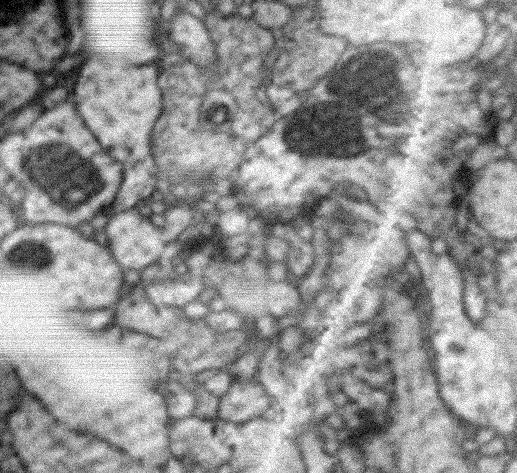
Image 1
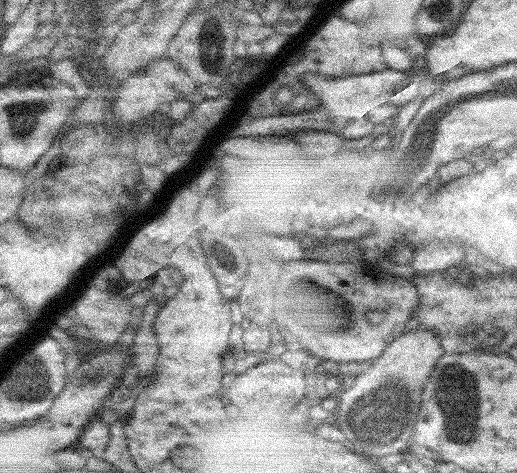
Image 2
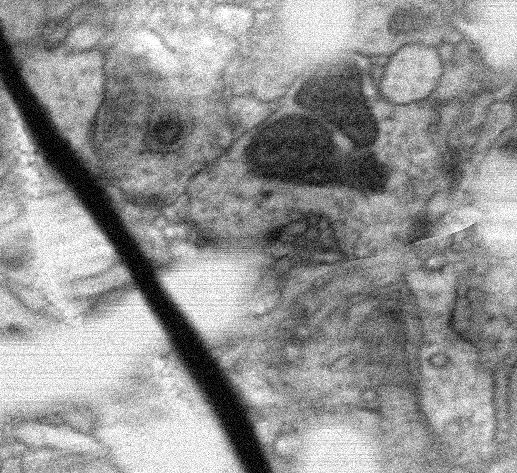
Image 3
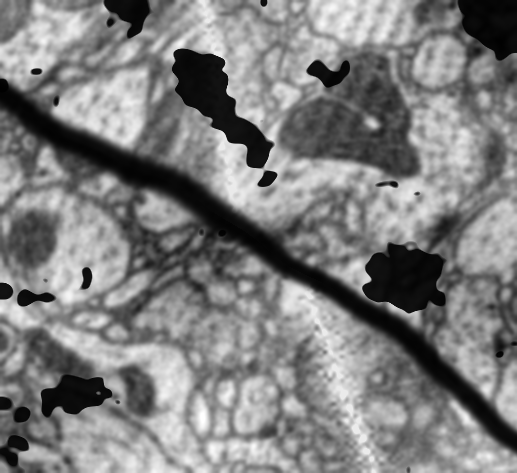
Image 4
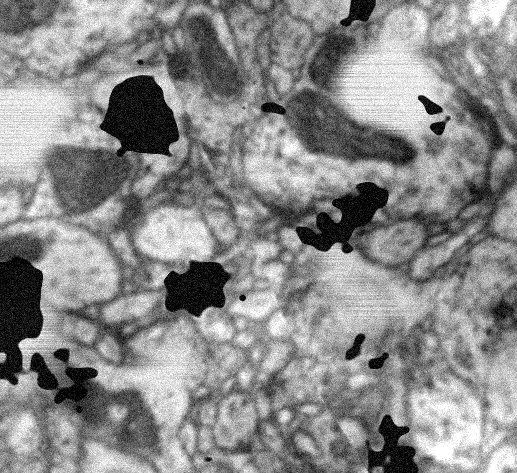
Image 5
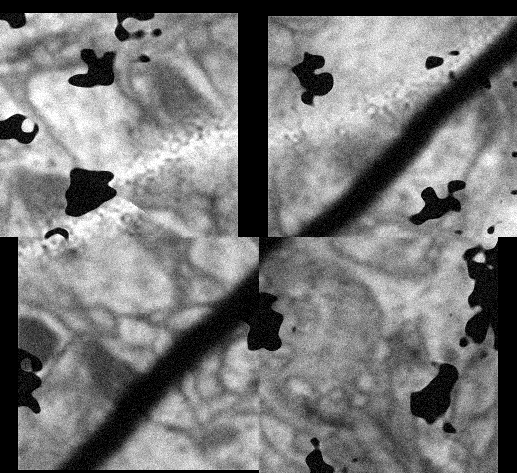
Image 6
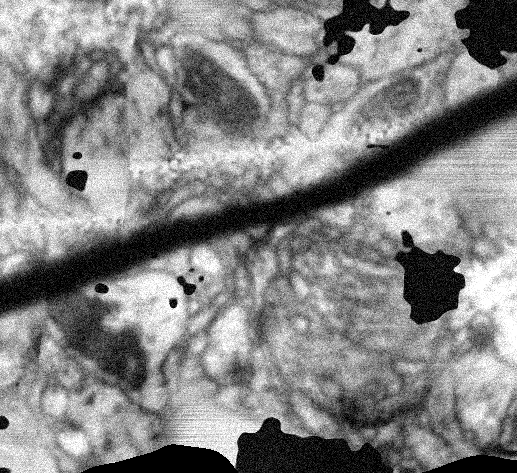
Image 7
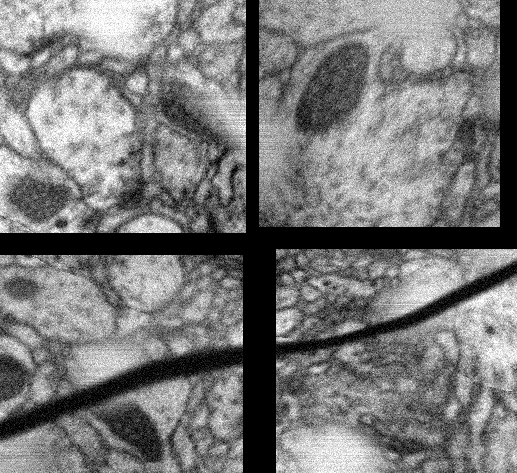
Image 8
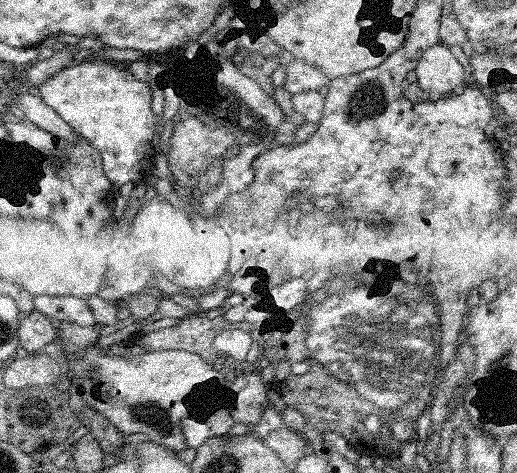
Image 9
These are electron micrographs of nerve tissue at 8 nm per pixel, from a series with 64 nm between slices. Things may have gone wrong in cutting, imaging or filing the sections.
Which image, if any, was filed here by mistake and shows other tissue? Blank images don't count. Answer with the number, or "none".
2

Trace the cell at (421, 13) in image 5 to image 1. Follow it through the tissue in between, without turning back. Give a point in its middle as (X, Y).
(451, 37)

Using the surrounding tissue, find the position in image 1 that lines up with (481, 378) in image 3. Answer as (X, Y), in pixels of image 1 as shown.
(501, 368)

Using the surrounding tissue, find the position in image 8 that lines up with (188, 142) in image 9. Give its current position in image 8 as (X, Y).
(179, 158)

